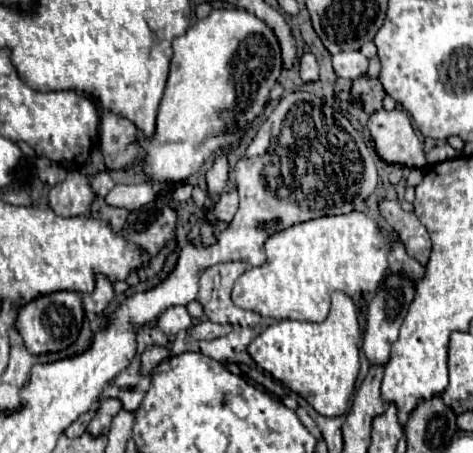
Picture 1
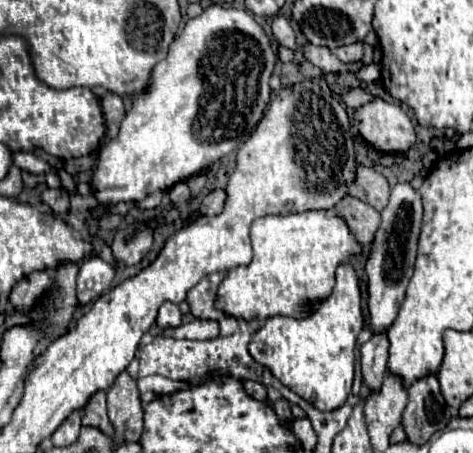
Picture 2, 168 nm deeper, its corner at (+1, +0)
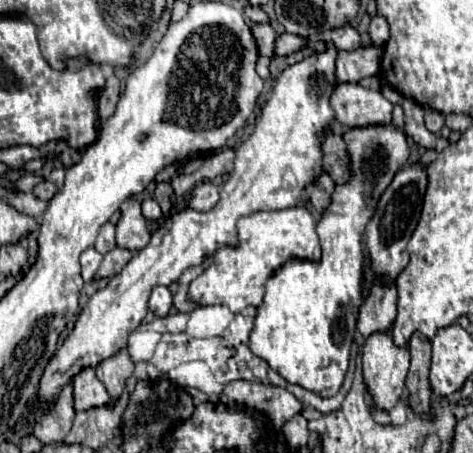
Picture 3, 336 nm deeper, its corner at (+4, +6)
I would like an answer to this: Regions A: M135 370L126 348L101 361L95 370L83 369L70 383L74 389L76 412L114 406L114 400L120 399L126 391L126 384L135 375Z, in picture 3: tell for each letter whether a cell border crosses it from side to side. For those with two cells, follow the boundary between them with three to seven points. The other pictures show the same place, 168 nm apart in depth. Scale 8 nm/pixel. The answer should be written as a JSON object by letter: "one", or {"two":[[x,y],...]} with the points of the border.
{"A":{"two":[[95,370],[96,378],[113,400]]}}

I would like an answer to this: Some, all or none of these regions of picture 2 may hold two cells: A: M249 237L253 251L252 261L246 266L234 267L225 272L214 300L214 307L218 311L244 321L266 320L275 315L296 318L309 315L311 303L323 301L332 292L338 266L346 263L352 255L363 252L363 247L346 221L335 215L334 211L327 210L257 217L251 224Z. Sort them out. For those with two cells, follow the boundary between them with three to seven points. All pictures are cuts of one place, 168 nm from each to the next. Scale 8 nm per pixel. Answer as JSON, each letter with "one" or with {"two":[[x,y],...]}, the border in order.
{"A":"one"}

